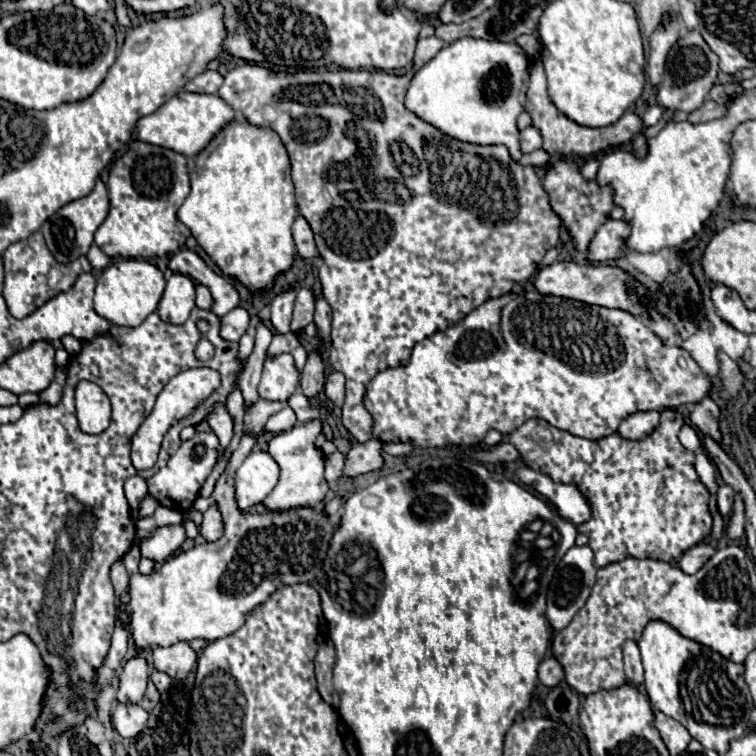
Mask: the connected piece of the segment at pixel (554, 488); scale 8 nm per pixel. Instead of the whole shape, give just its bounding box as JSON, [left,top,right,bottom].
[514,467,588,525]

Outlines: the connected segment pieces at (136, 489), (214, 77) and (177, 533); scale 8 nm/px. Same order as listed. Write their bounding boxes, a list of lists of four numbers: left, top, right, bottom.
[[124,475,148,509],[186,71,222,93],[140,525,186,563]]

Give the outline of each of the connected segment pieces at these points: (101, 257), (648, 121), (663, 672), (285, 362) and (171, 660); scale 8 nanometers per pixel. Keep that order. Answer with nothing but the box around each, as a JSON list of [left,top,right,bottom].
[[86,245,108,269],[642,105,664,127],[638,619,754,755],[258,353,300,401],[152,641,196,679]]

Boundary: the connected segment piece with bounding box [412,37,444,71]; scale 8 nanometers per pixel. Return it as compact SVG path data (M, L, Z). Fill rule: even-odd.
M436 37L418 39L416 53L414 53L414 67L412 67L412 71L416 71L418 67L422 67L424 63L428 63L428 59L432 59L432 55L436 55L436 51L440 51L442 47L444 47L444 41L436 39Z

